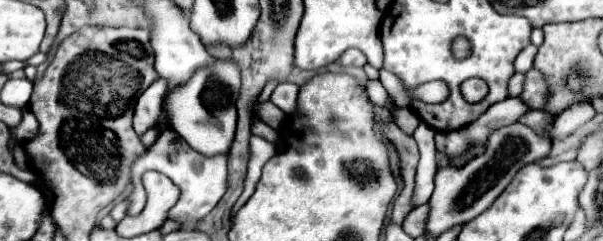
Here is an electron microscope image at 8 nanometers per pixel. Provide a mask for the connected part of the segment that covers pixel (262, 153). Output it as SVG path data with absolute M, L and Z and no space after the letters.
M251 136L251 160L249 160L247 178L245 178L245 190L243 190L241 198L237 200L233 212L249 200L249 196L251 196L253 190L255 190L255 184L257 184L259 178L261 178L261 168L263 168L265 162L267 162L269 158L273 158L275 154L277 154L277 152L275 152L275 146L273 146L271 142L267 142L267 140L261 138L261 136Z

